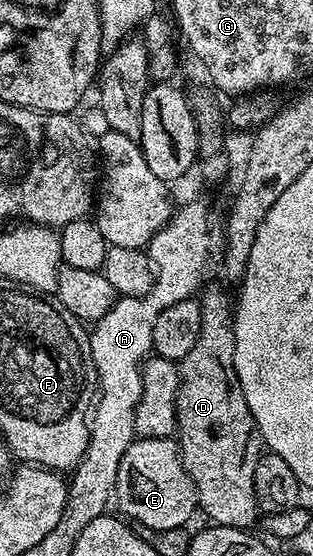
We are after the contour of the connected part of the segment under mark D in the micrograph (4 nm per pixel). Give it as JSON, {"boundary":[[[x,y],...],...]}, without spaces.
{"boundary":[[[210,287],[202,292],[199,299],[201,333],[197,345],[193,345],[178,364],[179,392],[175,416],[179,455],[195,486],[198,510],[202,514],[204,511],[212,524],[251,529],[255,518],[257,523],[261,515],[259,503],[255,500],[255,470],[261,454],[261,440],[233,365],[233,299],[221,288]]]}

